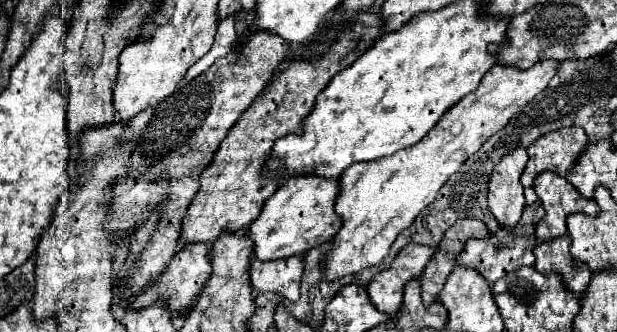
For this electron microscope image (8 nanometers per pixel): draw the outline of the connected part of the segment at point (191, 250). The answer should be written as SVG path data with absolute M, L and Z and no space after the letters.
M191 243L177 251L159 277L159 293L167 299L171 313L177 313L189 305L209 275L211 261L207 243Z

